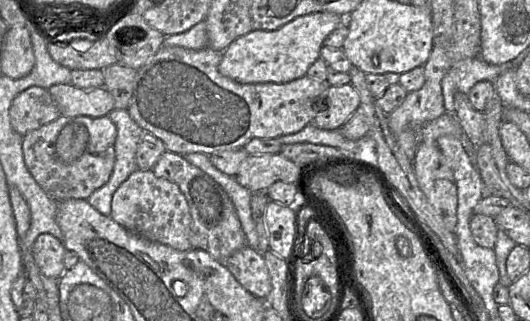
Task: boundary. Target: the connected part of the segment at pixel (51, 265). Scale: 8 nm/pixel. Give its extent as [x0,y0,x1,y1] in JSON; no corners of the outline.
[31,234,66,279]

